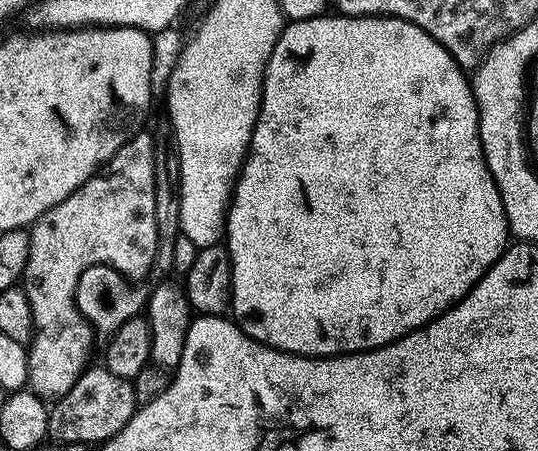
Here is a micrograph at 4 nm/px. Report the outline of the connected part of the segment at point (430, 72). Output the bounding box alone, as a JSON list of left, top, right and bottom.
[225,17,511,358]

